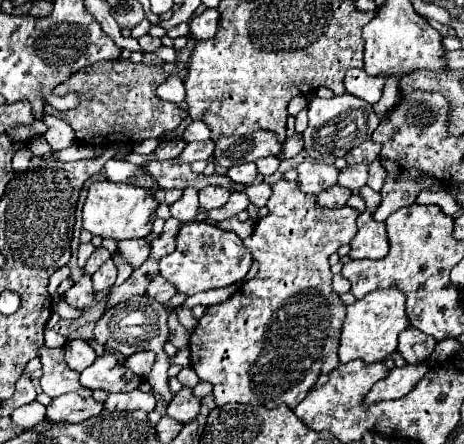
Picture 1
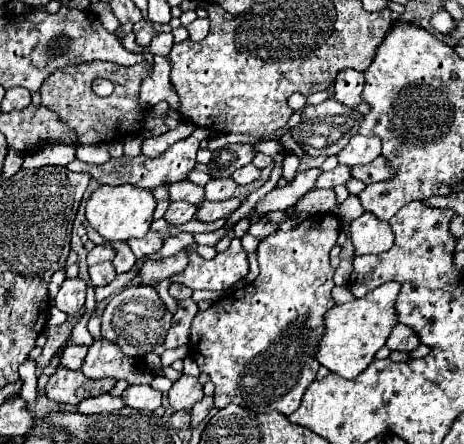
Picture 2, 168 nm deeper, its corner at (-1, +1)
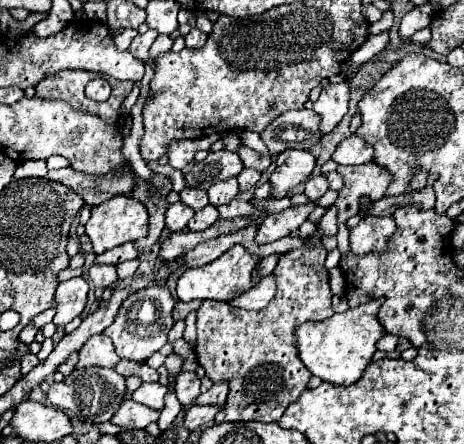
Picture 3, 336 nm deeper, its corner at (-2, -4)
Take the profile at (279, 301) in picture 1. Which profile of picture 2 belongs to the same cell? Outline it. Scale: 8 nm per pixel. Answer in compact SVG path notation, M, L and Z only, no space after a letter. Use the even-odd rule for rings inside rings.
M333 214L309 216L289 232L277 230L259 242L259 276L245 288L235 290L231 296L213 302L207 310L197 312L191 324L189 358L215 384L215 408L221 410L227 404L239 404L253 412L277 410L285 416L299 408L303 392L319 370L315 348L323 336L323 314L335 304L331 298L335 270L329 264L329 250L335 246L339 232L341 222Z

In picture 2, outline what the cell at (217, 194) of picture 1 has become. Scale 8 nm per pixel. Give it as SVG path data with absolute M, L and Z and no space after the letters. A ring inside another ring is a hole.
M225 178L225 180L209 180L205 184L205 198L207 200L213 200L213 202L219 202L219 200L227 200L233 196L237 184L231 180L231 178Z

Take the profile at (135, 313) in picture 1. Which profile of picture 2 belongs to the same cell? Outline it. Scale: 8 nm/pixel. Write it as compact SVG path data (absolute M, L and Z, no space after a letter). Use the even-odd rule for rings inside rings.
M127 286L103 310L101 336L115 342L125 356L141 358L155 346L163 344L163 338L171 326L171 316L173 314L167 310L153 286Z

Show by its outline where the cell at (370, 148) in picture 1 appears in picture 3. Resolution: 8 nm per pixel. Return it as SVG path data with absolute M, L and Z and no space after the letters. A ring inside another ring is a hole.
M350 135L346 137L334 151L332 159L338 165L362 165L372 161L372 145L364 143L364 139Z

